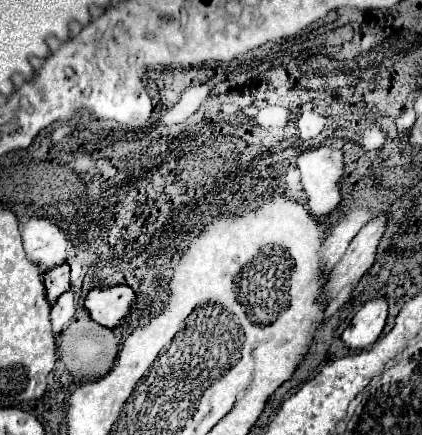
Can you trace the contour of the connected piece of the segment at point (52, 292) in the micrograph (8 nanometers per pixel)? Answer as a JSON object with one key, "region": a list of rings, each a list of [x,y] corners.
{"region":[[[62,264],[54,270],[50,270],[46,276],[44,276],[44,286],[46,286],[46,296],[48,296],[48,302],[54,304],[60,294],[68,292],[70,290],[70,278],[68,278],[68,264]]]}

